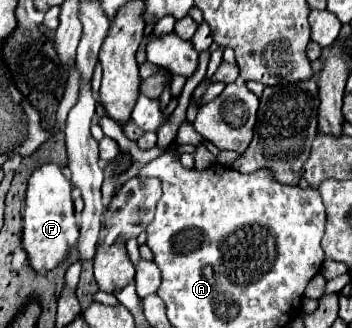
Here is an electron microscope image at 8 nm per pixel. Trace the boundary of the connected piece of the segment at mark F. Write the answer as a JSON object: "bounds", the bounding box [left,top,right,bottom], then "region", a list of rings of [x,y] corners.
{"bounds":[22,164,78,274],"region":[[[44,164],[34,170],[28,180],[26,204],[22,212],[22,246],[28,252],[30,264],[36,272],[44,274],[58,266],[68,250],[78,240],[78,224],[74,220],[74,204],[72,204],[72,184],[64,178],[58,164]]]}

